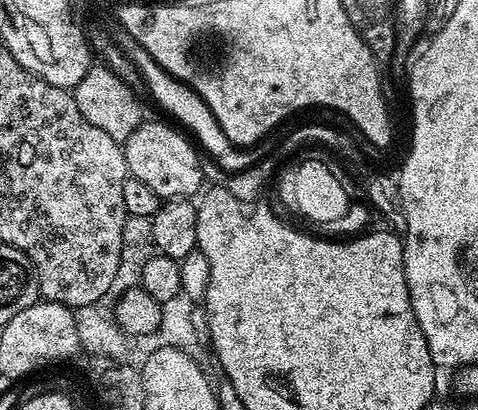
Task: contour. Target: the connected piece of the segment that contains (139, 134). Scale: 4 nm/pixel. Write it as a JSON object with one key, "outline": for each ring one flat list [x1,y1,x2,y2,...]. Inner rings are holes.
{"outline":[[145,119,122,141,128,175,150,186,150,190,154,190,161,201,195,197,205,187,204,168,200,165,201,153,179,127,168,124]]}

